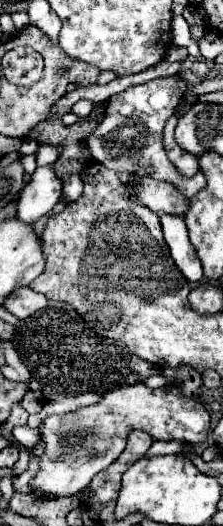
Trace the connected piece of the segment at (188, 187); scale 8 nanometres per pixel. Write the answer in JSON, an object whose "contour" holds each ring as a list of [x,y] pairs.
{"contour":[[[170,75],[162,79],[148,81],[144,85],[134,85],[124,89],[122,93],[116,93],[108,99],[106,107],[106,121],[98,125],[98,131],[90,135],[88,149],[92,153],[92,159],[104,165],[106,169],[112,169],[116,173],[128,173],[128,175],[148,175],[158,181],[174,183],[178,191],[190,199],[200,189],[206,187],[206,179],[201,170],[193,177],[182,177],[176,167],[166,157],[164,145],[162,145],[162,131],[170,115],[174,115],[184,91],[186,83],[180,75]]]}

